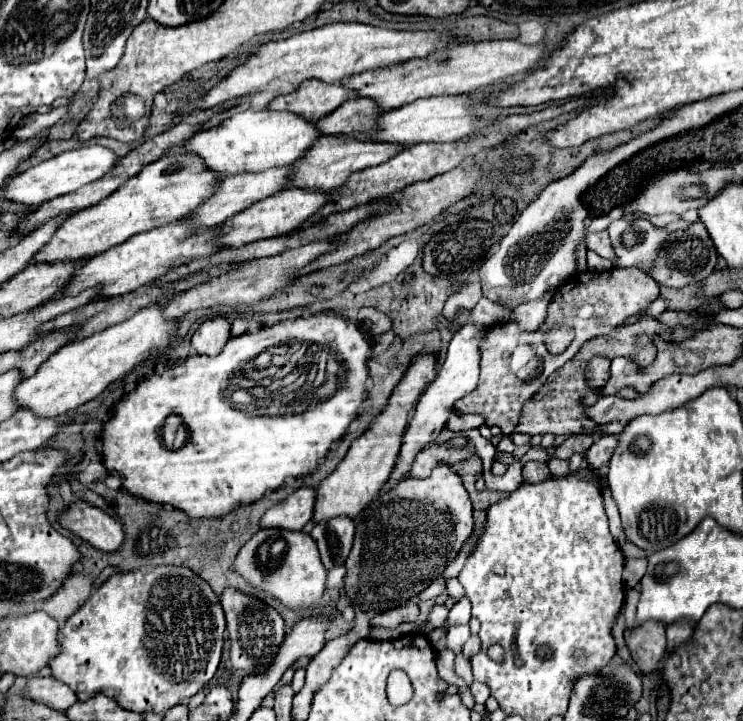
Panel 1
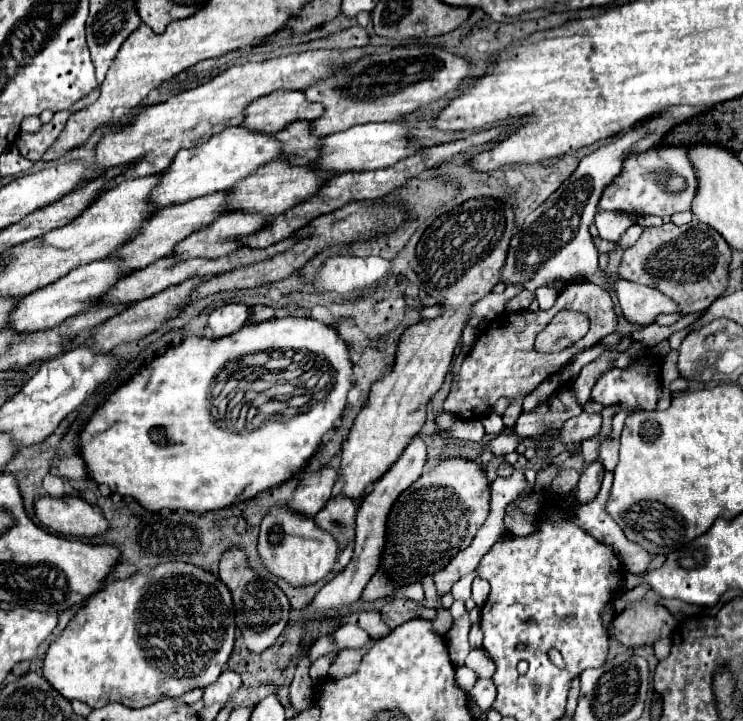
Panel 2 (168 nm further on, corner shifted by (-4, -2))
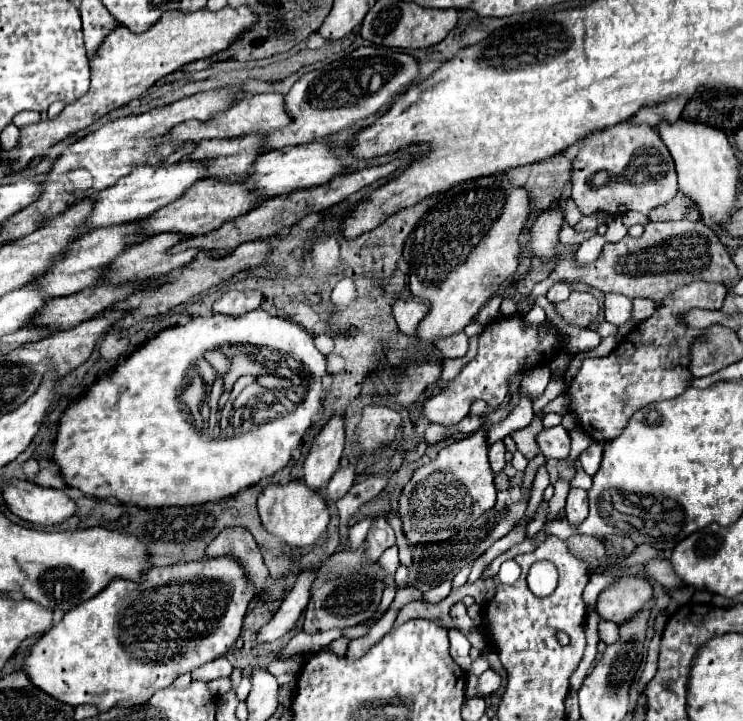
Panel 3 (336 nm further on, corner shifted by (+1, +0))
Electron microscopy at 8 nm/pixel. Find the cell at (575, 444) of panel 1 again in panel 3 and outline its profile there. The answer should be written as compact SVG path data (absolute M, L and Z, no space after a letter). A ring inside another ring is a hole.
M521 485L517 487L509 487L505 491L497 493L497 505L493 507L493 511L487 511L481 519L477 519L469 529L465 529L459 537L451 537L449 541L443 543L425 543L425 545L417 545L413 549L413 565L409 569L409 587L417 587L421 591L429 591L435 585L453 579L455 573L469 563L471 559L475 559L477 555L485 553L497 539L501 539L503 535L509 533L509 529L515 525L515 521L519 521L525 515L525 509L529 505L531 499L531 489L523 489Z

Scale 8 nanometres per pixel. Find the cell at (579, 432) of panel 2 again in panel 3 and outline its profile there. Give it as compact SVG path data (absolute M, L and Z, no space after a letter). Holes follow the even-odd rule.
M563 425L543 429L537 435L537 445L547 459L565 459L571 451L571 437Z

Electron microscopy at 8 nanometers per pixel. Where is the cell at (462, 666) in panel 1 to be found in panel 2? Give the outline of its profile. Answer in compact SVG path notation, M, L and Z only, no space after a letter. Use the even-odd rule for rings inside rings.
M472 649L468 653L464 665L474 669L478 677L492 677L494 675L494 663L490 661L490 657L486 655L484 649Z

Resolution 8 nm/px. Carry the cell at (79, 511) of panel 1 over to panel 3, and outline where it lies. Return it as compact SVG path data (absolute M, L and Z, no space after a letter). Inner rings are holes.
M9 481L3 487L3 497L15 515L43 527L61 525L77 513L77 503L67 493L45 489L31 481Z

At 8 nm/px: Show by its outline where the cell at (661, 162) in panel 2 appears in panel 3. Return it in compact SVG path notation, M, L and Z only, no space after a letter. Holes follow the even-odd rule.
M621 123L599 133L591 133L581 141L571 177L571 199L577 203L583 215L597 211L611 215L639 211L649 215L655 207L669 203L675 195L675 163L653 127Z

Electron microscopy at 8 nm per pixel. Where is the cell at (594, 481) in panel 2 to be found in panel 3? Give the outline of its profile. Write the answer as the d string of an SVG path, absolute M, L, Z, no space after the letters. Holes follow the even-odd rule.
M573 487L573 489L569 491L567 505L565 505L565 519L567 519L569 523L577 525L577 523L581 523L581 521L587 517L587 509L589 509L587 491Z

